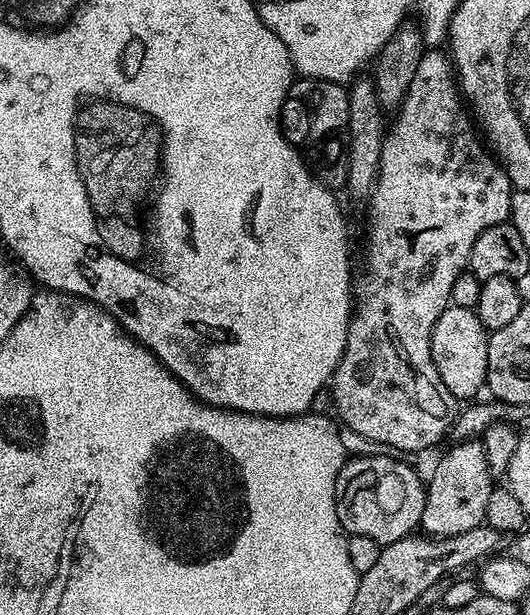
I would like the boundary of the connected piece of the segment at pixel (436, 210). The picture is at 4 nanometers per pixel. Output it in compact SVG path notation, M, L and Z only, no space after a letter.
M425 52L423 59L418 63L418 71L414 71L414 79L410 83L408 94L405 95L404 101L395 110L394 116L396 118L393 121L391 118L384 135L380 155L380 169L376 172L375 184L366 198L368 226L364 229L364 270L361 273L359 270L352 278L352 308L354 312L352 318L348 321L346 347L342 351L338 367L332 372L330 382L332 401L336 404L337 414L335 413L335 416L345 426L348 424L358 436L365 437L366 440L373 441L376 445L389 445L390 448L401 449L404 453L416 453L419 449L428 449L431 445L438 444L455 426L458 416L458 406L456 407L458 398L450 395L450 391L446 391L446 383L442 383L432 358L434 323L438 323L442 311L448 308L453 300L451 287L454 286L454 281L458 279L460 273L468 269L468 260L470 259L470 251L474 247L474 239L478 239L478 235L482 235L482 231L486 231L486 227L505 224L509 220L512 211L514 186L508 178L508 172L482 144L481 138L474 128L473 118L470 116L466 105L466 110L464 110L463 104L465 105L462 100L462 90L458 84L456 70L449 54L447 52Z

